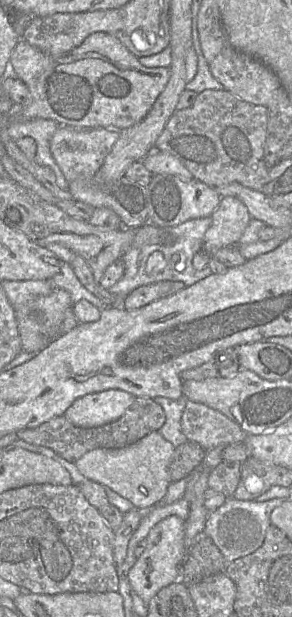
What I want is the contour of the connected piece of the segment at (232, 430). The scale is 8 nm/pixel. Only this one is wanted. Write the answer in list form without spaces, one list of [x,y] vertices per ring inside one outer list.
[[[187,399],[181,428],[188,441],[199,444],[206,451],[220,445],[226,447],[237,443],[244,444],[248,436],[236,422],[223,413]]]

